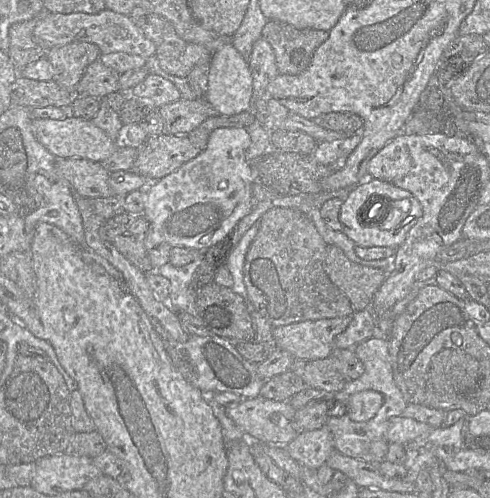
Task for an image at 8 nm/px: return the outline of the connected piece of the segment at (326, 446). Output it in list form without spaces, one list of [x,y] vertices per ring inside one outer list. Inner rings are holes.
[[[324,425],[319,429],[298,434],[285,449],[302,466],[318,470],[334,450],[333,437]]]

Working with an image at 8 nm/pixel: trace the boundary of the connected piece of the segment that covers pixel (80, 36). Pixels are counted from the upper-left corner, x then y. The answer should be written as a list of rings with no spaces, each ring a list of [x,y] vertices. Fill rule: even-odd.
[[[104,9],[98,13],[50,13],[45,16],[34,28],[33,40],[42,47],[46,54],[56,46],[72,42],[89,42],[98,46],[101,54],[125,52],[135,54],[145,59],[156,53],[154,43],[148,39],[143,31],[131,20],[128,15]]]

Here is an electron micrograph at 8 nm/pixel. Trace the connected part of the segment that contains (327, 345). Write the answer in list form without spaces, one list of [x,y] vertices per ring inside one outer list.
[[[351,316],[308,320],[273,328],[275,347],[291,353],[297,360],[329,357],[334,340],[351,321]]]

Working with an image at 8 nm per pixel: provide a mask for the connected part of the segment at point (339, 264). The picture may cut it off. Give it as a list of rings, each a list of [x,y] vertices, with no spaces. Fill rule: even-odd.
[[[327,245],[324,265],[328,277],[348,297],[354,311],[361,311],[371,304],[386,277],[382,269],[351,261],[335,245]]]

